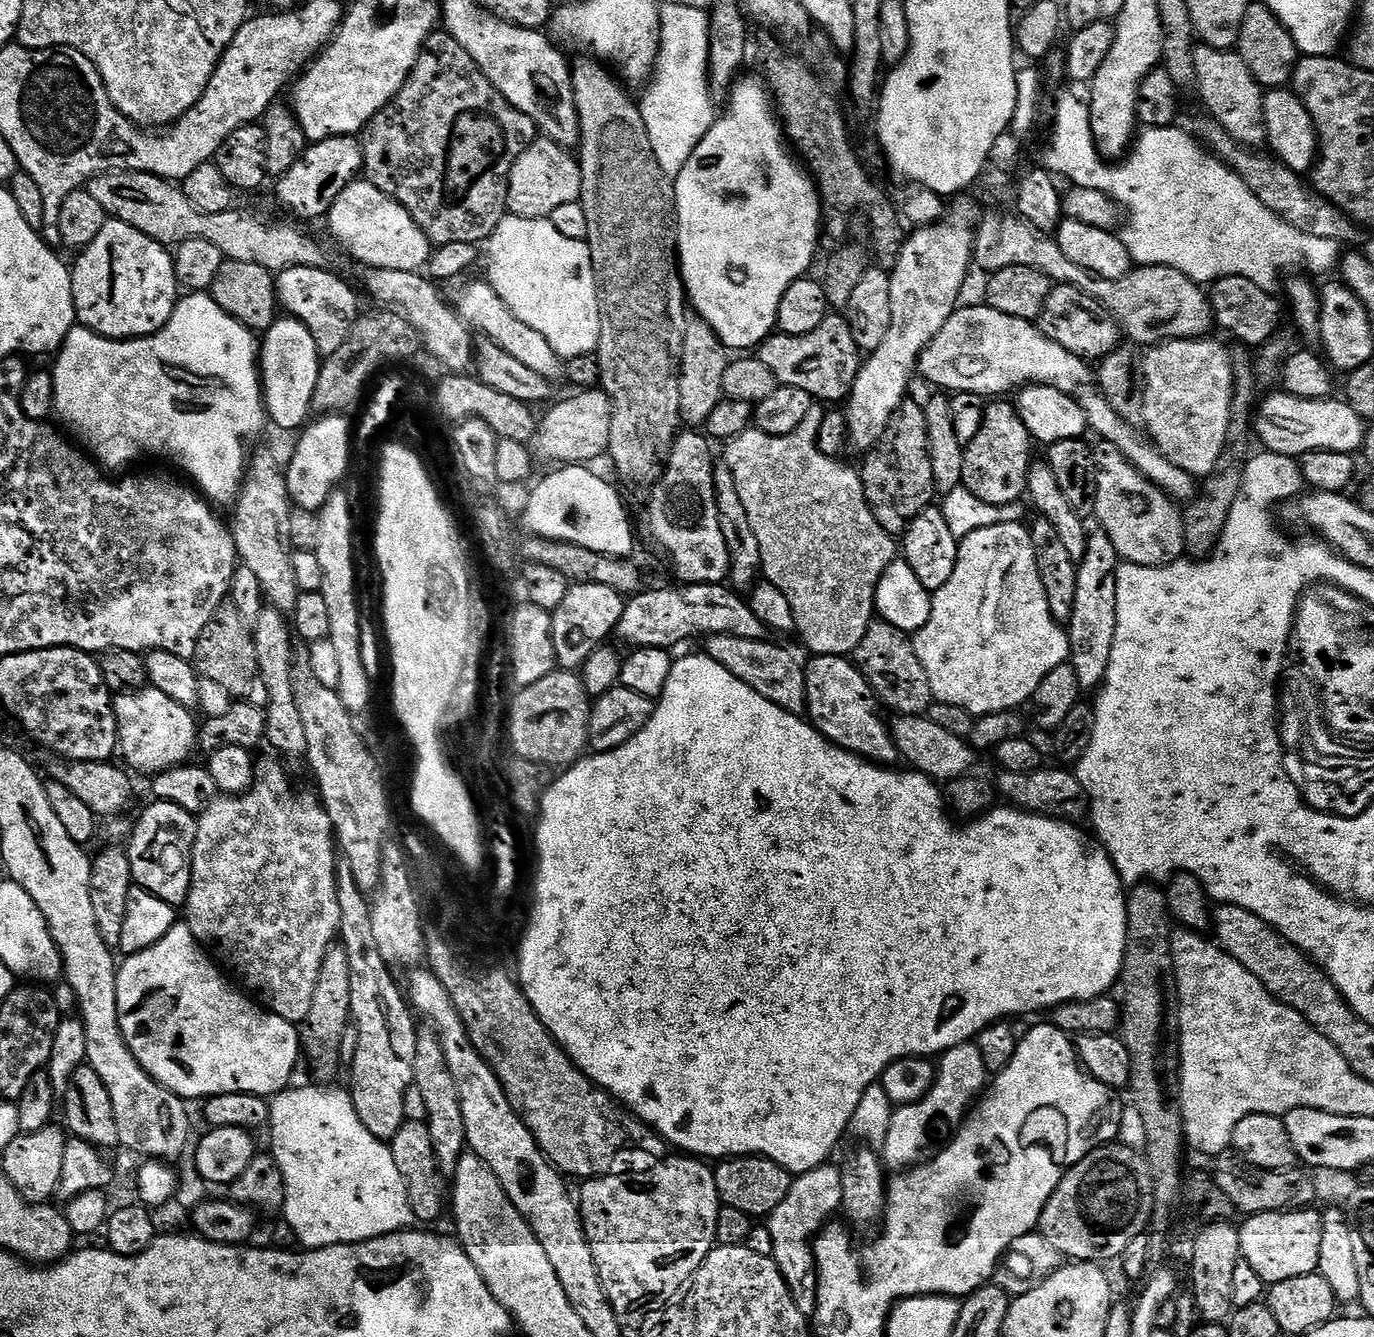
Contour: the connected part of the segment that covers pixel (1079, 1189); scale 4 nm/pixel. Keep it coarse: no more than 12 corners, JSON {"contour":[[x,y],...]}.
{"contour":[[1114,1142],[1063,1176],[1037,1231],[1107,1264],[1147,1231],[1147,1157]]}

